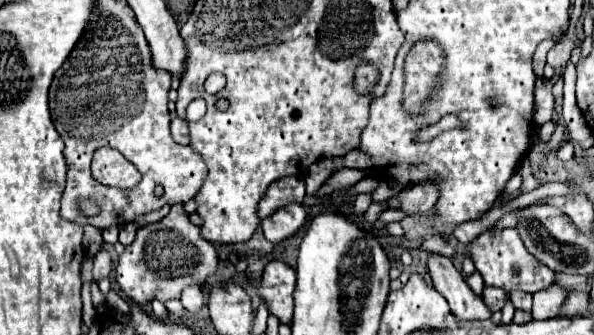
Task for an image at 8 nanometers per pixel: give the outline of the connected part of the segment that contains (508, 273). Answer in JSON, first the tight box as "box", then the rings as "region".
{"box":[468,228,554,292],"region":[[[514,228],[504,230],[488,230],[480,234],[476,240],[468,244],[470,258],[474,260],[476,270],[482,274],[486,286],[498,286],[506,292],[512,290],[524,290],[524,292],[538,292],[542,288],[548,288],[554,284],[554,272],[540,264],[524,246],[520,234]]]}

